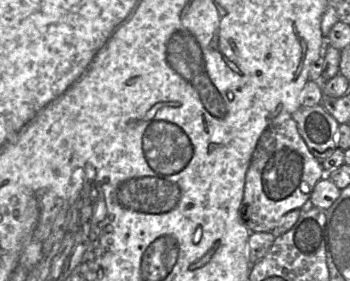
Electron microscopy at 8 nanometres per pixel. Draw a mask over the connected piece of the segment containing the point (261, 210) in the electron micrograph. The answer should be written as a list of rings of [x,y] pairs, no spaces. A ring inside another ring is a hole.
[[[296,116],[282,117],[274,122],[262,135],[246,172],[244,196],[241,204],[243,222],[252,232],[271,232],[283,215],[294,209],[303,209],[315,184],[326,175],[326,171],[309,150],[298,131]]]

